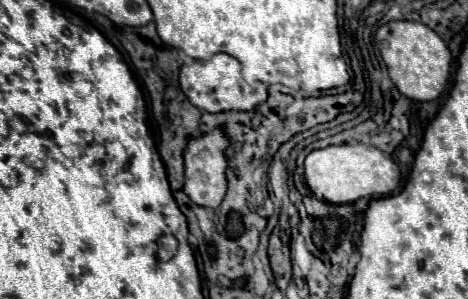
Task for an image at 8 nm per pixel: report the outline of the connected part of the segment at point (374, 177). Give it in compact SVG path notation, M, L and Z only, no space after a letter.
M340 144L314 150L306 156L306 184L318 200L332 204L352 204L364 196L386 196L400 184L400 168L374 146Z

